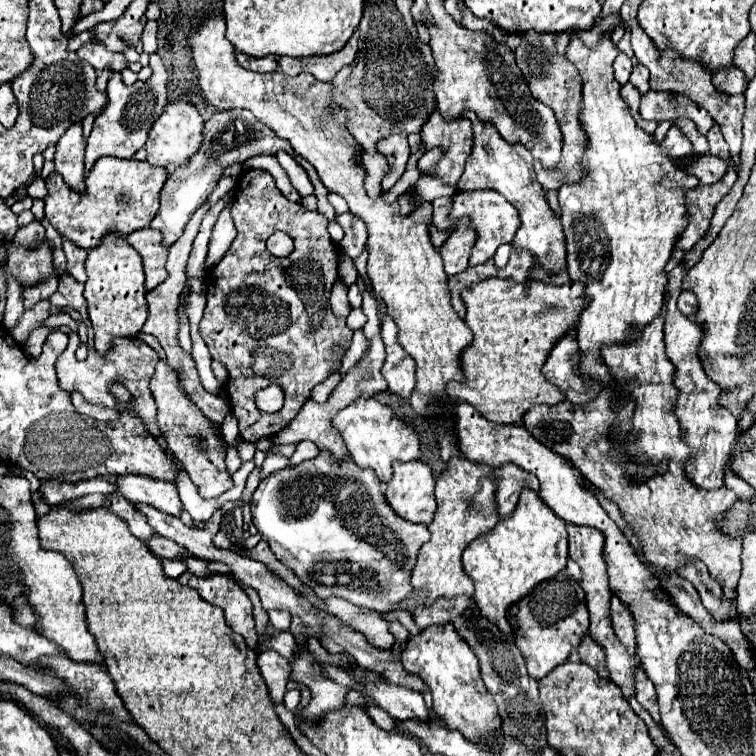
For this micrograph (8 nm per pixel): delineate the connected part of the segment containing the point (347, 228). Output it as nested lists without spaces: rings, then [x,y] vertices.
[[[345,212],[341,216],[335,218],[335,222],[343,228],[345,238],[341,240],[345,252],[351,256],[351,260],[357,260],[365,248],[365,240],[367,240],[367,228],[363,224],[363,220],[359,220],[357,216]]]

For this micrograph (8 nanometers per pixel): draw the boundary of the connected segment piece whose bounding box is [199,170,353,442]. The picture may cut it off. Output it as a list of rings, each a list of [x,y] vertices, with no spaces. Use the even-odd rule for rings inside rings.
[[[245,170],[245,172],[237,178],[235,204],[233,204],[231,214],[233,214],[235,228],[237,228],[239,234],[237,234],[237,238],[233,240],[233,244],[231,244],[231,248],[227,250],[227,254],[223,256],[223,260],[221,260],[215,268],[211,268],[211,270],[205,274],[203,284],[205,284],[205,292],[207,292],[207,306],[205,306],[201,324],[199,324],[199,332],[201,332],[203,340],[205,340],[205,344],[209,346],[211,358],[223,362],[225,368],[227,368],[227,372],[229,372],[229,378],[227,378],[227,382],[225,382],[225,392],[227,392],[227,396],[231,396],[231,398],[229,398],[229,404],[231,404],[231,410],[233,410],[233,414],[235,414],[235,418],[237,418],[237,422],[239,422],[239,434],[241,434],[241,438],[247,440],[247,442],[255,442],[255,440],[259,440],[259,438],[263,438],[263,436],[265,436],[265,438],[275,436],[279,430],[283,430],[287,424],[291,424],[291,420],[297,416],[299,408],[309,400],[309,394],[311,394],[313,386],[319,384],[319,382],[323,382],[333,370],[339,368],[341,362],[339,362],[339,358],[333,358],[331,348],[333,348],[333,346],[349,348],[351,338],[353,338],[353,332],[347,328],[347,324],[345,324],[343,318],[335,318],[333,312],[331,312],[329,292],[331,292],[333,282],[337,280],[337,250],[335,250],[337,246],[333,244],[333,240],[331,240],[331,236],[329,236],[329,232],[327,232],[329,220],[327,220],[321,212],[311,212],[311,210],[305,210],[299,202],[289,202],[289,200],[279,192],[279,188],[275,186],[275,178],[271,178],[269,172],[265,172],[265,170]],[[275,230],[283,230],[283,232],[291,234],[291,238],[295,240],[295,250],[293,250],[287,258],[271,258],[271,256],[267,254],[265,242],[267,242],[267,238],[269,238]],[[269,384],[277,384],[277,386],[281,386],[283,392],[285,392],[285,404],[283,404],[283,408],[281,408],[279,412],[275,412],[275,414],[265,414],[265,412],[261,412],[261,410],[255,406],[255,390],[265,388],[265,386],[269,386]]]

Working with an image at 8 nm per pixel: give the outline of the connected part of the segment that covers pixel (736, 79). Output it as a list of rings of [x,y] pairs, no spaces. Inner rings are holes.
[[[729,68],[729,72],[715,72],[713,76],[713,84],[715,88],[729,92],[729,94],[743,94],[747,90],[747,76],[745,72],[741,72],[739,68]]]

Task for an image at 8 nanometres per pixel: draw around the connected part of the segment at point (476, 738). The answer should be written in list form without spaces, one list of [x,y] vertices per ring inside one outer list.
[[[451,624],[431,626],[411,636],[401,650],[403,668],[411,674],[421,676],[433,694],[433,710],[451,728],[459,730],[467,740],[477,744],[495,746],[495,736],[501,732],[501,718],[493,696],[487,692],[481,676],[477,656],[451,628]]]

